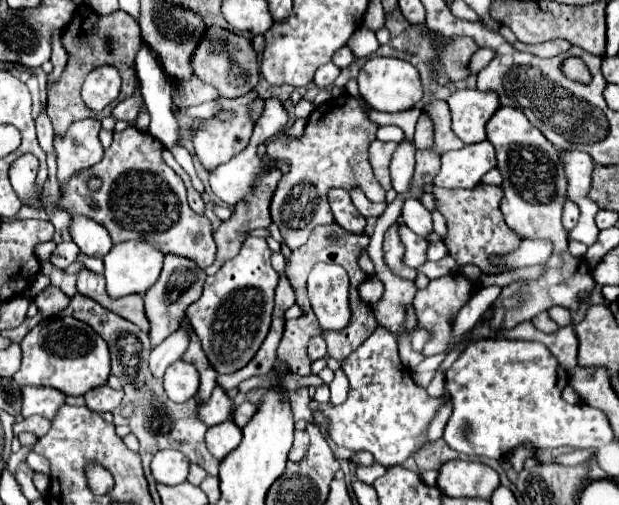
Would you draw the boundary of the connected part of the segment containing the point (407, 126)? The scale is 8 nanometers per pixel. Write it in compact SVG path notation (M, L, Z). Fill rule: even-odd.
M414 107L410 111L402 111L402 113L370 111L370 119L379 126L398 125L404 131L404 135L406 135L406 141L412 143L412 139L414 139L414 127L416 127L420 113L422 111L418 107Z

